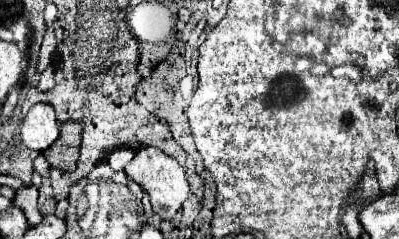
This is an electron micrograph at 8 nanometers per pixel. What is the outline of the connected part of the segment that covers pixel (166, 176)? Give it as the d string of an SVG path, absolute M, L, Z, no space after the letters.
M150 146L140 148L136 152L136 156L130 160L130 164L126 166L126 174L128 174L130 180L138 182L150 194L154 214L158 214L164 220L174 218L174 214L182 208L184 200L188 198L190 188L188 188L186 176L184 176L184 168L172 156L158 152L158 148L150 148Z

